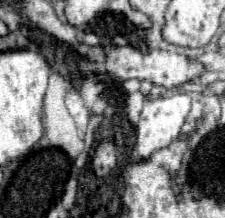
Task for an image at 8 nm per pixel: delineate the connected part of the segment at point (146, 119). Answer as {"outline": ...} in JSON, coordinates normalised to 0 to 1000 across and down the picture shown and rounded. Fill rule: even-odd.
{"outline":[[[764,427],[649,463],[604,592],[604,711],[658,729],[684,693],[747,674],[800,619],[800,583],[836,518],[844,445],[827,427]]]}

